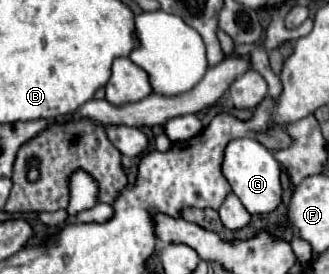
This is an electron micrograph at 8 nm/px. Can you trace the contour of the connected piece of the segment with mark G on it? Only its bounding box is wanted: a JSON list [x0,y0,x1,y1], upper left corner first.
[223,135,281,215]

